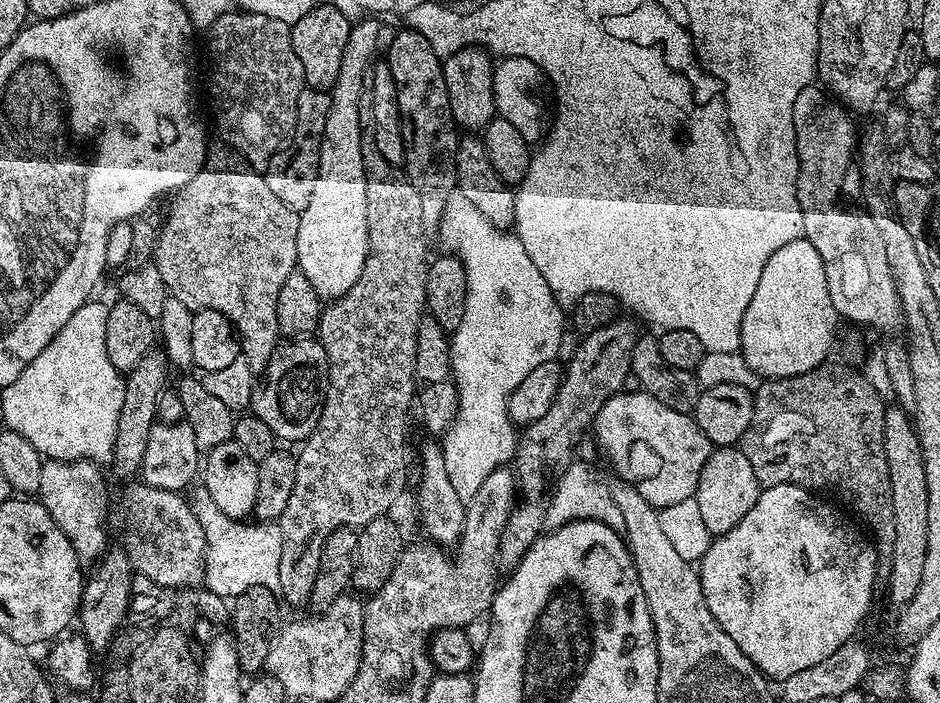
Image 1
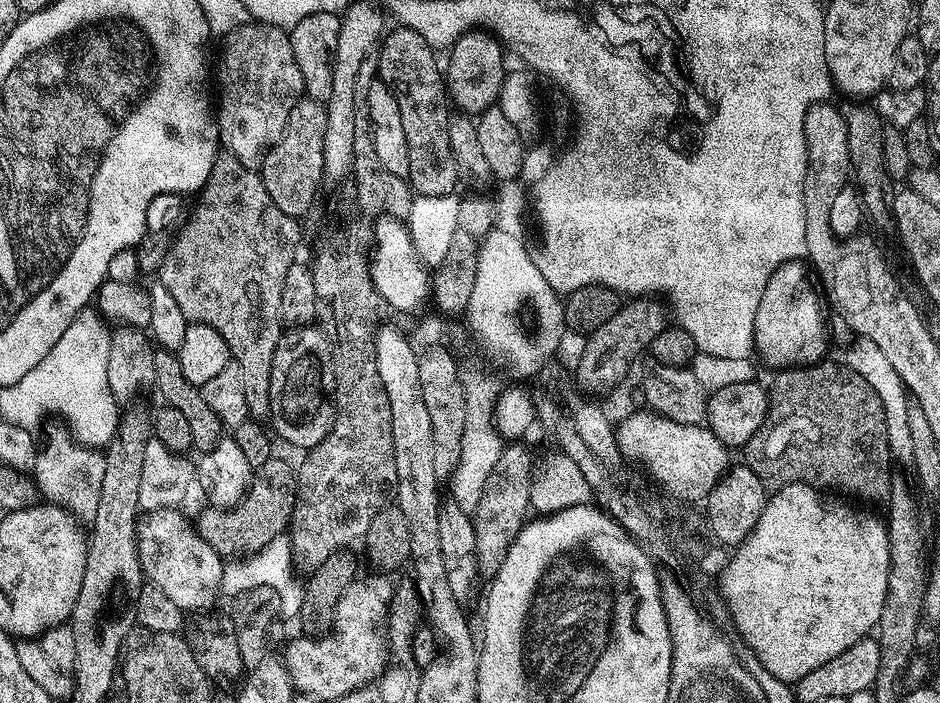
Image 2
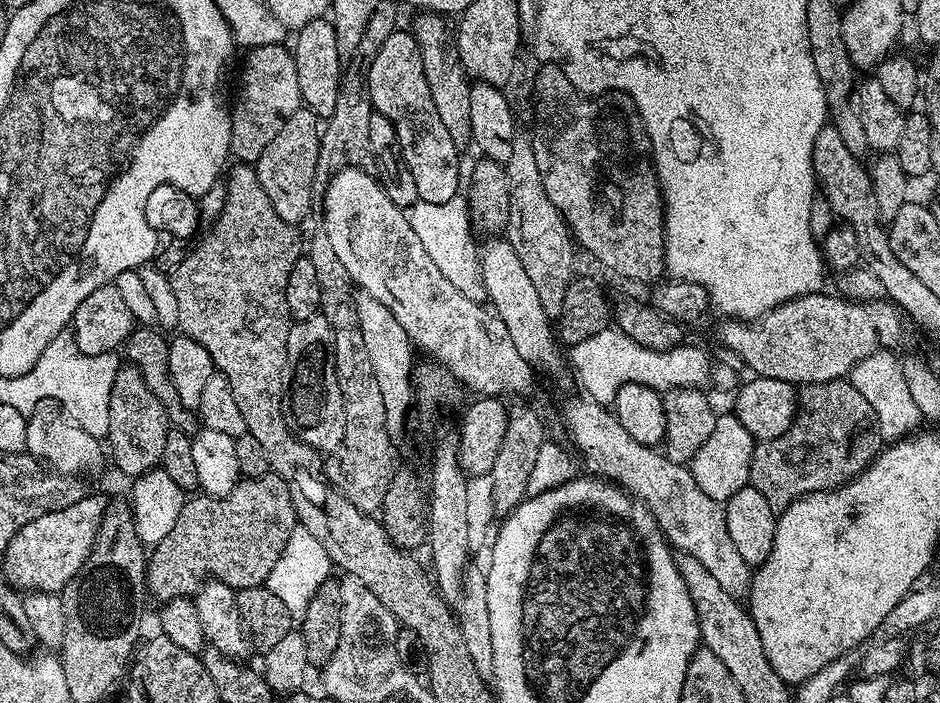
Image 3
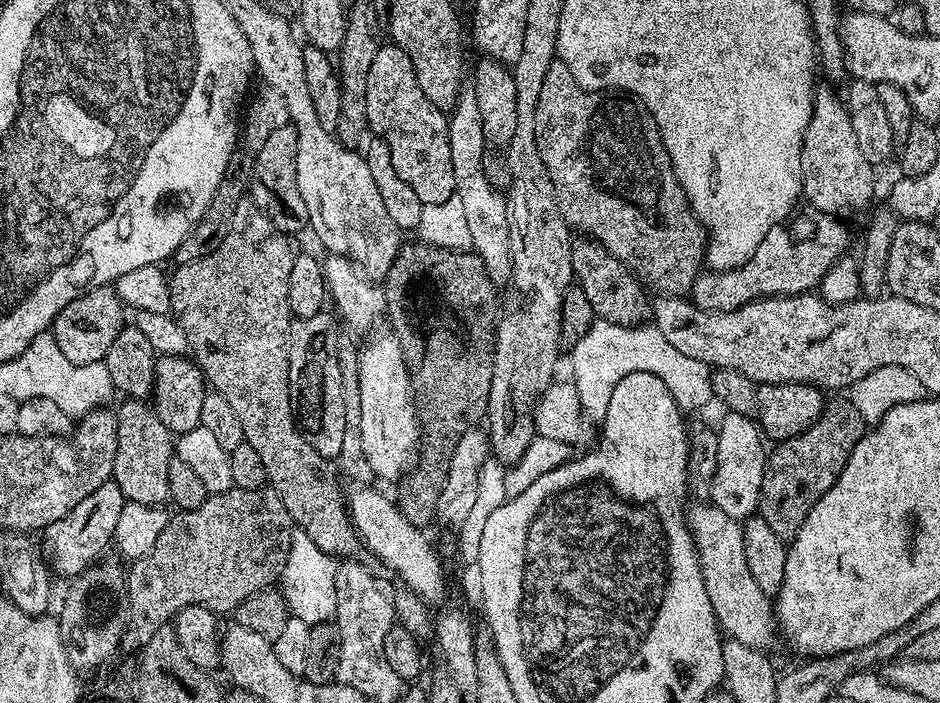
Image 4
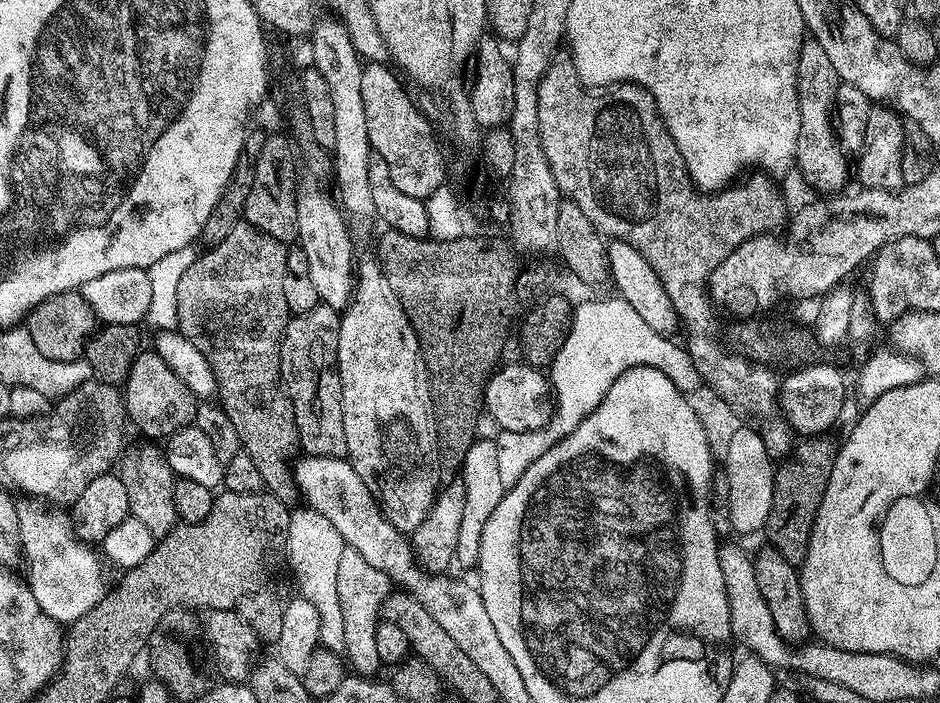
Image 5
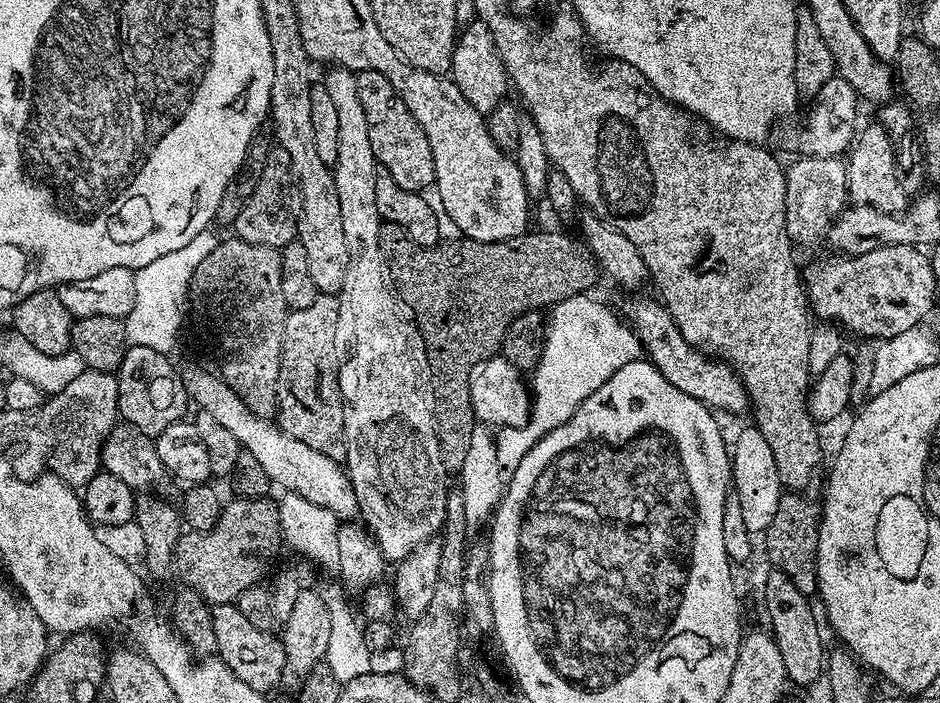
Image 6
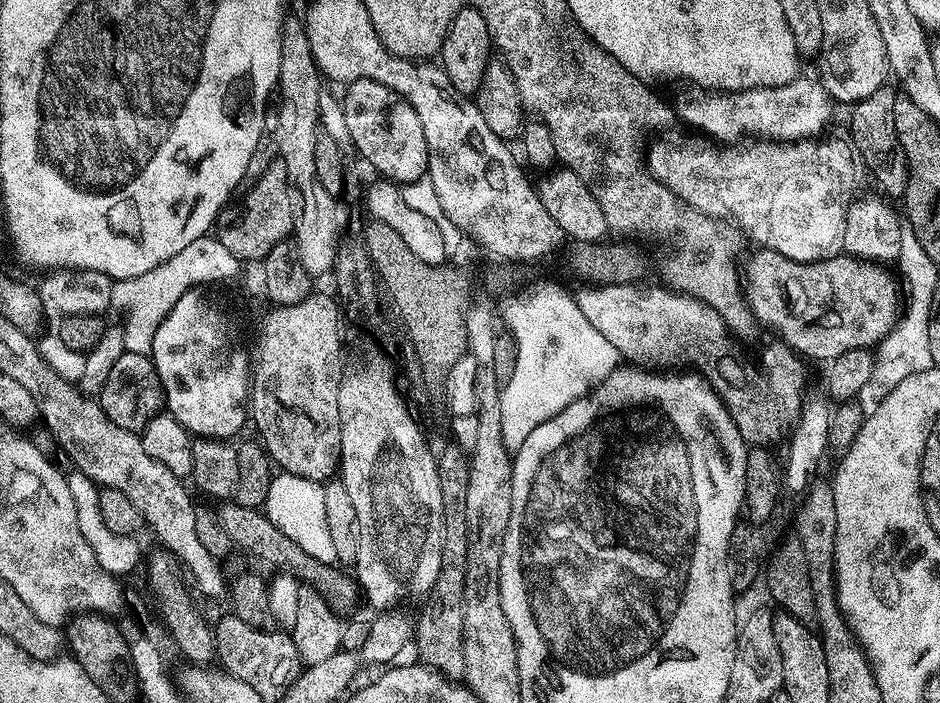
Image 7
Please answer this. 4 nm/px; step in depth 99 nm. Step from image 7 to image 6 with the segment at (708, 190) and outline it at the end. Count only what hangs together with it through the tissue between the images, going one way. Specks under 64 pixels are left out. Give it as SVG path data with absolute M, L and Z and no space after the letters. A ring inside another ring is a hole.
M826 156L823 158L800 158L797 159L797 164L793 168L787 169L786 175L788 178L788 235L797 245L800 244L816 244L819 240L823 241L828 235L828 229L831 228L833 220L844 211L846 201L848 200L848 166L841 157Z

